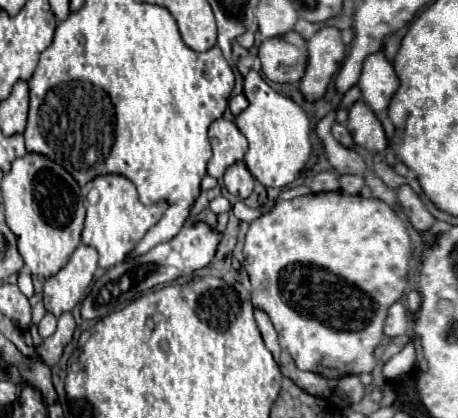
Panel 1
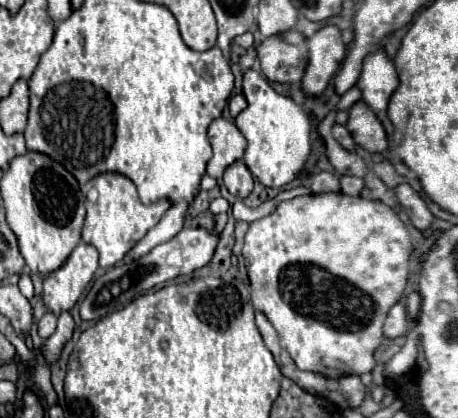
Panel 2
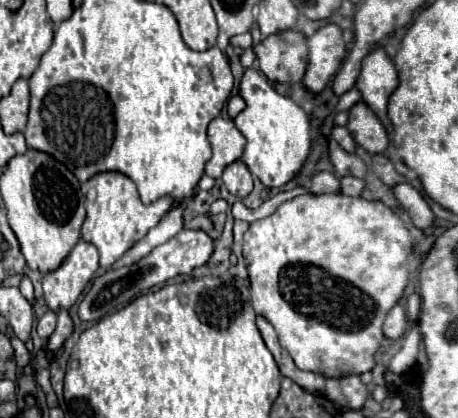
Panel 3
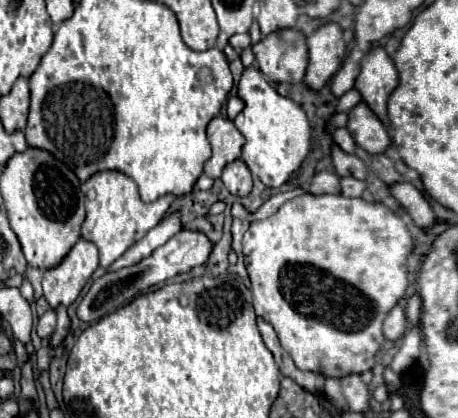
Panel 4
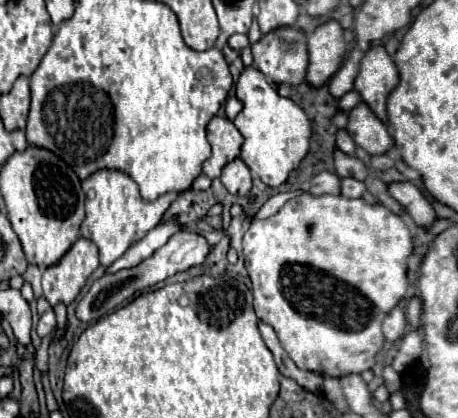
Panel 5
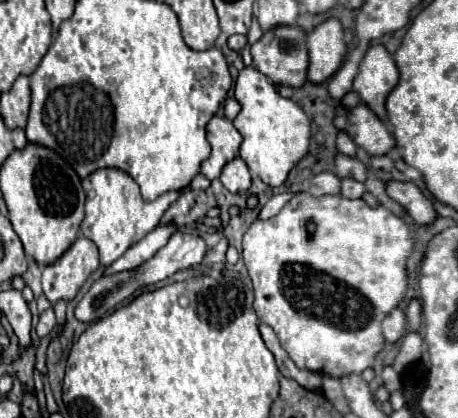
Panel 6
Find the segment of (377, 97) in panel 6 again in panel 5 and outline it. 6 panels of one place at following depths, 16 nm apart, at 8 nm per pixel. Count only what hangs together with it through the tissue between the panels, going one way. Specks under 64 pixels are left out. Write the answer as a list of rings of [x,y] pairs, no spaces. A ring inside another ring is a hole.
[[[374,46],[362,58],[360,74],[354,80],[354,90],[360,92],[362,100],[376,112],[376,116],[388,124],[386,100],[398,84],[398,70],[394,60],[388,56],[384,46]]]

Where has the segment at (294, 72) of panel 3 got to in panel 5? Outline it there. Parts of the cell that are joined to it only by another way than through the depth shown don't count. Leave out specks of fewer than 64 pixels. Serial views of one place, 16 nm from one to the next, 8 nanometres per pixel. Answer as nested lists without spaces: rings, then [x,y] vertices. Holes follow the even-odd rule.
[[[278,28],[252,44],[258,70],[276,84],[304,82],[308,68],[306,34],[296,28]]]

